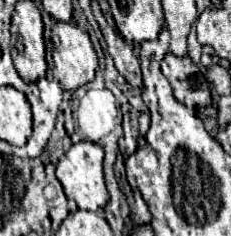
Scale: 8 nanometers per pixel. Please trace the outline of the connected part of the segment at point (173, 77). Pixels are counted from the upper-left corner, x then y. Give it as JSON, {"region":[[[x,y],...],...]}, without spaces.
{"region":[[[167,53],[161,63],[161,71],[169,79],[173,95],[179,103],[189,109],[211,105],[209,83],[189,57],[175,57],[173,53]]]}

